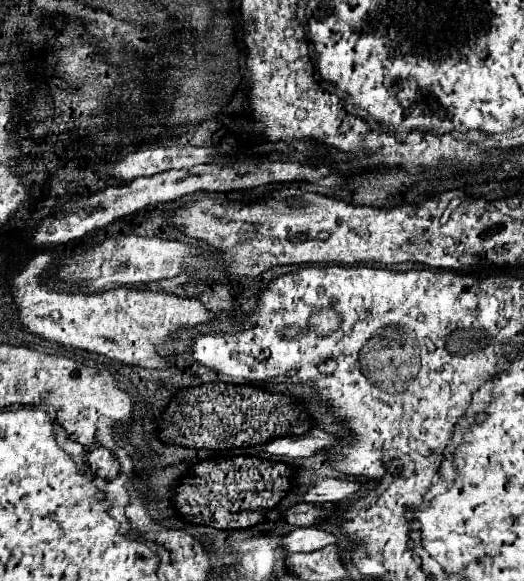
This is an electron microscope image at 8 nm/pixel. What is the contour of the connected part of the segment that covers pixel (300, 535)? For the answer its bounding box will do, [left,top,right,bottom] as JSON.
[281,528,337,552]

